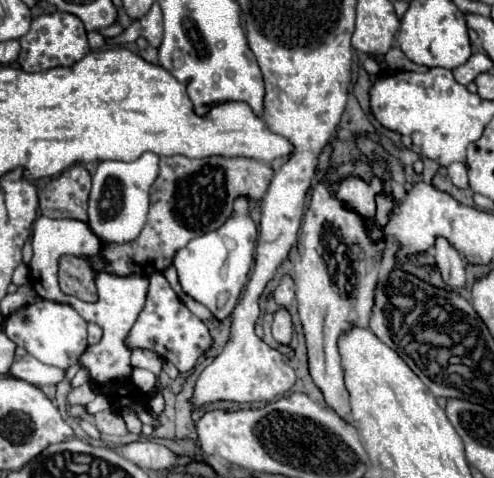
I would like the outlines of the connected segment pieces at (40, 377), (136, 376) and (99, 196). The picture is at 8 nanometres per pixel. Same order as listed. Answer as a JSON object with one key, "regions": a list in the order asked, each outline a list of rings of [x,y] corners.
{"regions":[[[[25,354],[21,358],[15,358],[15,362],[11,366],[11,376],[27,380],[35,386],[51,386],[51,384],[59,384],[65,378],[65,370],[47,366],[39,360],[35,360],[33,356]]],[[[133,368],[131,380],[133,380],[135,388],[137,388],[139,392],[143,392],[143,394],[149,394],[149,392],[155,388],[155,384],[157,384],[155,374],[149,372],[149,370],[143,370],[143,368]]],[[[145,152],[133,162],[105,160],[97,166],[97,172],[93,176],[93,188],[89,194],[87,222],[103,244],[125,244],[139,236],[147,220],[149,190],[157,174],[159,174],[159,156],[153,152]]]]}

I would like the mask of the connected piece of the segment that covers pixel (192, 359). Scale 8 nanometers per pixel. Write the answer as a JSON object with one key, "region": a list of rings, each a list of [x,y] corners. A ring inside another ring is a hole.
{"region":[[[155,272],[149,278],[147,304],[127,336],[127,346],[155,350],[163,360],[167,358],[167,352],[171,346],[171,362],[175,364],[175,368],[179,372],[189,372],[195,366],[197,358],[211,346],[211,342],[213,340],[211,340],[211,334],[209,334],[205,322],[201,322],[195,314],[191,314],[187,310],[187,306],[183,302],[179,302],[179,296],[175,298],[175,292],[173,292],[171,284],[165,280],[165,276]]]}

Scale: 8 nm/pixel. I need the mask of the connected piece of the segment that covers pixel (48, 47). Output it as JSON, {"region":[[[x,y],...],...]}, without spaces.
{"region":[[[53,12],[35,18],[31,30],[19,38],[19,44],[21,44],[21,54],[17,62],[25,72],[43,72],[47,68],[71,66],[89,52],[83,22],[67,12]]]}

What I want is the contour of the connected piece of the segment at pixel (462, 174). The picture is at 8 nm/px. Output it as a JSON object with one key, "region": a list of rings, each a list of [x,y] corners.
{"region":[[[453,162],[447,170],[449,170],[451,182],[453,182],[457,188],[467,188],[467,186],[469,186],[469,184],[467,184],[467,168],[465,168],[463,164]]]}

